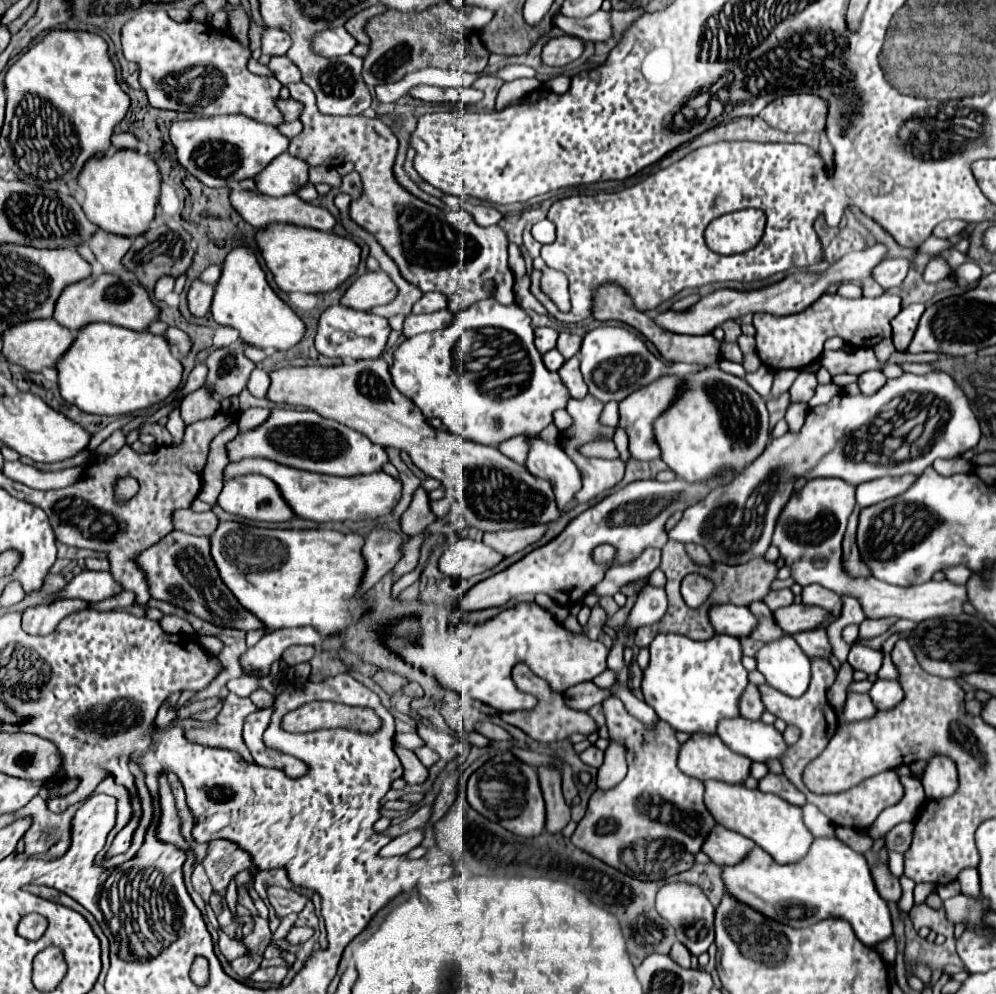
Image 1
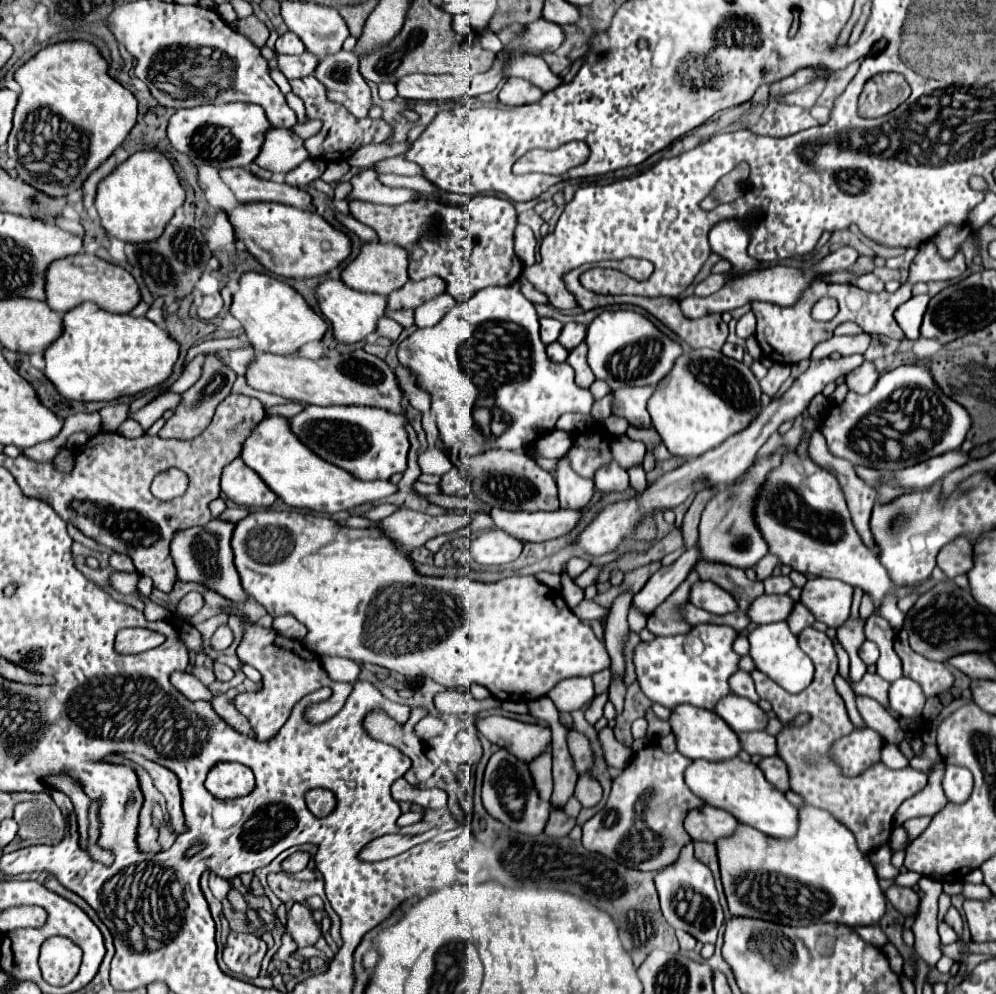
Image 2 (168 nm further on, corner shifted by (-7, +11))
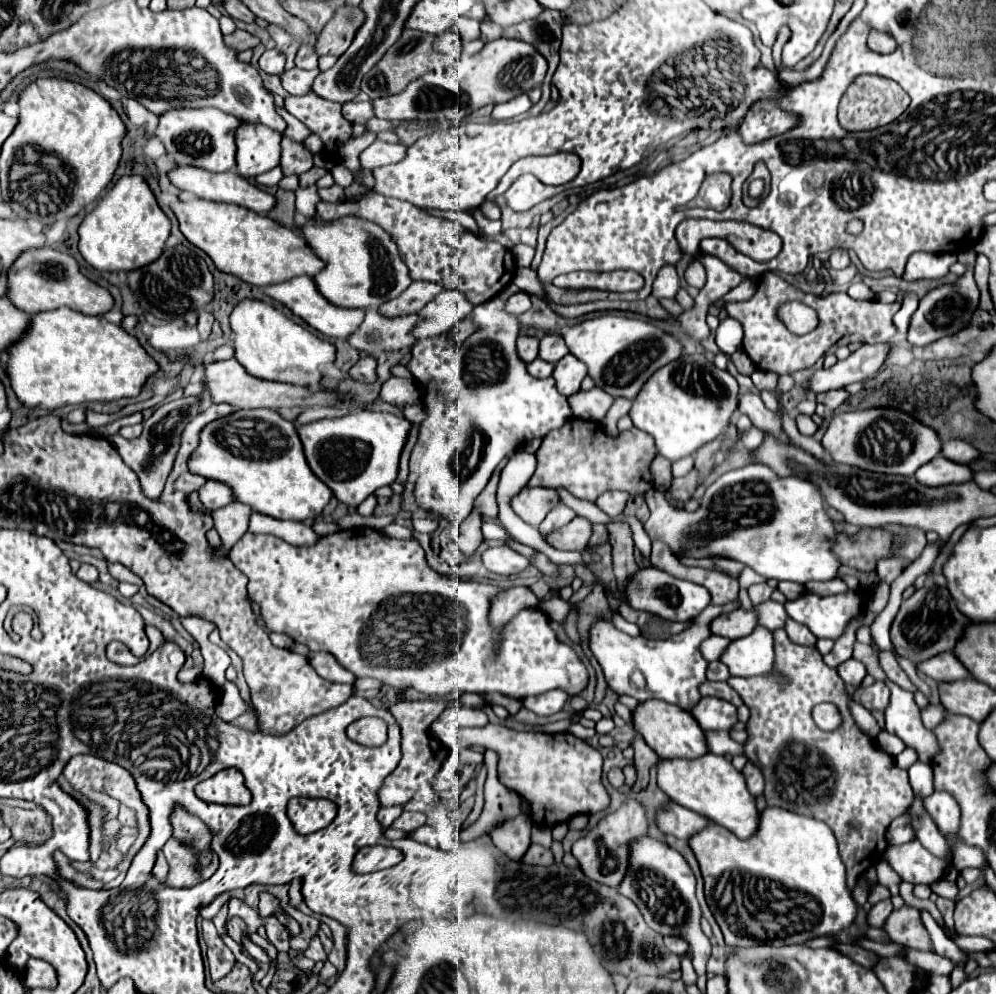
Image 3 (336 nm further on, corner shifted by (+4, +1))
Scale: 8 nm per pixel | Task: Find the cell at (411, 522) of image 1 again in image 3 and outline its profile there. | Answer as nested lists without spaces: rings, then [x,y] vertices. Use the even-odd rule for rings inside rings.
[[[313,522],[313,526],[311,526],[317,534],[321,534],[321,536],[329,536],[329,534],[335,534],[335,532],[339,532],[341,530],[341,526],[337,526],[337,524],[333,524],[333,522]]]

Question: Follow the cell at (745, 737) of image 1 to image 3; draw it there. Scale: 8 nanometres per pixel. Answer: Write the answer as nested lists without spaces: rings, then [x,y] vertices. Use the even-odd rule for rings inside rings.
[[[701,698],[701,702],[691,710],[695,720],[705,732],[711,730],[731,730],[737,720],[737,708],[721,698]]]

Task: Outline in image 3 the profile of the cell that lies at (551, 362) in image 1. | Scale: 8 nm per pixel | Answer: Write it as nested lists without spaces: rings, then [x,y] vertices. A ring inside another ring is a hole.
[[[535,358],[535,360],[529,364],[529,374],[537,376],[537,378],[549,378],[549,376],[553,374],[553,364],[543,362],[541,358]]]

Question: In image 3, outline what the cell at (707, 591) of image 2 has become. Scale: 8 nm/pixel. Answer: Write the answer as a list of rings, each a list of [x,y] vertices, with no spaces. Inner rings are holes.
[[[647,566],[647,568],[641,568],[635,574],[635,578],[627,584],[627,600],[637,610],[659,614],[661,618],[667,618],[667,620],[687,622],[687,620],[693,620],[697,614],[701,614],[711,604],[711,594],[707,588],[703,588],[699,584],[679,580],[675,576],[665,574],[659,568]]]

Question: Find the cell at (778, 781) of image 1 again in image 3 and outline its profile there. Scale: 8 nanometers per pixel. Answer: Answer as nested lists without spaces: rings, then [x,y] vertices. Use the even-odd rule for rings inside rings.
[[[747,762],[747,766],[743,768],[743,774],[745,774],[745,780],[747,780],[747,788],[753,796],[761,796],[763,790],[765,790],[765,778],[763,778],[763,772],[753,764],[753,762]]]

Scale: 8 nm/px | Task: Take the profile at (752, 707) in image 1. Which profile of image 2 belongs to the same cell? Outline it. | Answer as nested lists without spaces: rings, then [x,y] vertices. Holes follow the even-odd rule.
[[[742,670],[734,672],[734,676],[728,678],[728,684],[730,684],[730,688],[732,688],[732,692],[736,696],[744,696],[744,698],[748,698],[752,702],[760,700],[758,694],[756,694],[756,688],[754,688],[754,682],[752,682],[748,672],[742,672]]]

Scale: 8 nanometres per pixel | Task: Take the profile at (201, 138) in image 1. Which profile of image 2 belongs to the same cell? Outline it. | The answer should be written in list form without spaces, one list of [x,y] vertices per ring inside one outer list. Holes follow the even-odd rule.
[[[230,102],[230,104],[208,104],[186,110],[176,110],[168,124],[168,140],[170,144],[188,154],[196,166],[214,166],[214,168],[246,168],[258,156],[264,132],[270,128],[270,122],[264,110],[256,104],[246,102]]]

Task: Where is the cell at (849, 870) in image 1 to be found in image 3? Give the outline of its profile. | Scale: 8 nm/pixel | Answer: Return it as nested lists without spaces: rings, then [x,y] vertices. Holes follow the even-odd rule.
[[[769,806],[761,812],[761,828],[753,838],[739,840],[727,828],[711,822],[709,830],[701,830],[697,838],[689,840],[689,846],[701,866],[705,898],[727,946],[803,944],[819,936],[837,934],[857,918],[857,904],[845,880],[845,864],[839,856],[837,840],[825,822]]]

